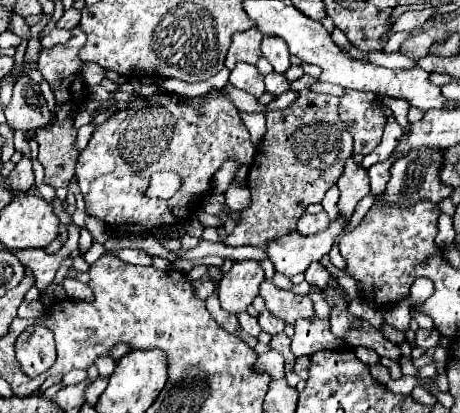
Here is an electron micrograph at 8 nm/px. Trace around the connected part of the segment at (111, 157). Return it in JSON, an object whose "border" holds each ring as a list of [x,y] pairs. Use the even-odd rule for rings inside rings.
{"border":[[[213,89],[203,95],[203,103],[197,107],[191,105],[193,97],[181,97],[177,93],[157,93],[151,99],[137,96],[134,103],[117,109],[105,123],[95,127],[95,133],[89,139],[89,145],[79,153],[75,165],[75,177],[79,181],[81,193],[87,203],[87,213],[103,219],[111,227],[121,233],[149,233],[155,227],[177,225],[191,217],[191,201],[193,197],[205,197],[209,193],[209,183],[213,173],[223,165],[225,159],[235,159],[239,165],[249,165],[255,153],[255,145],[249,141],[249,131],[239,117],[239,109],[231,103],[231,99]],[[157,171],[173,171],[181,177],[181,189],[171,199],[147,199],[143,193],[149,185],[149,177]]]}

